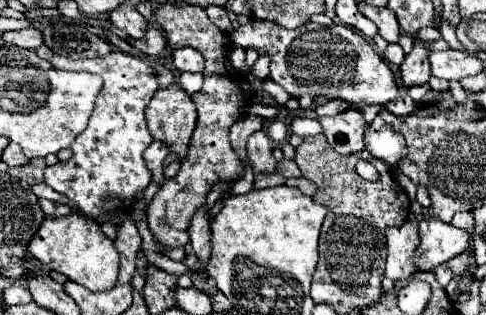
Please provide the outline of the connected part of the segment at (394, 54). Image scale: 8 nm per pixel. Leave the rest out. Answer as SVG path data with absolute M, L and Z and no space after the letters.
M396 43L396 45L388 45L388 49L384 51L384 59L392 65L400 65L404 61L404 51L402 47Z

